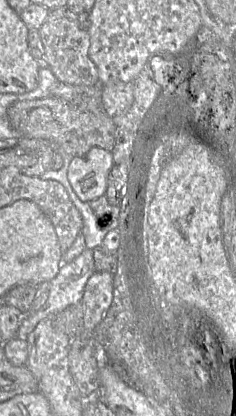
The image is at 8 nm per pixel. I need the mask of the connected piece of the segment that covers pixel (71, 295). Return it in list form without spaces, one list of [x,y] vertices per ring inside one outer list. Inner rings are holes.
[[[86,248],[71,262],[63,262],[56,277],[50,281],[50,289],[46,302],[40,309],[32,311],[30,308],[30,310],[23,315],[17,337],[26,339],[41,320],[53,318],[69,306],[81,303],[86,283],[95,271],[92,249]]]

